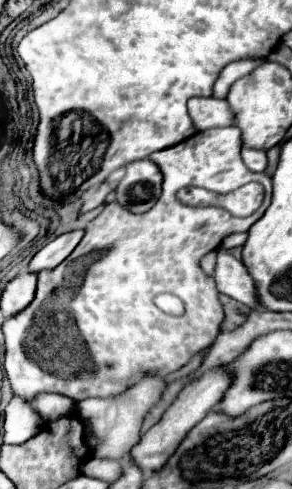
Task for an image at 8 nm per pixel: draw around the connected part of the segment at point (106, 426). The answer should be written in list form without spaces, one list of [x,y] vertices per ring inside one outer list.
[[[144,376],[138,384],[134,384],[134,388],[122,392],[121,395],[109,398],[88,398],[76,404],[78,414],[84,420],[84,430],[86,436],[90,438],[90,452],[92,456],[100,456],[100,458],[124,458],[130,448],[140,440],[140,428],[142,422],[146,418],[146,414],[150,412],[152,406],[156,406],[162,398],[166,390],[166,380],[160,376]]]

